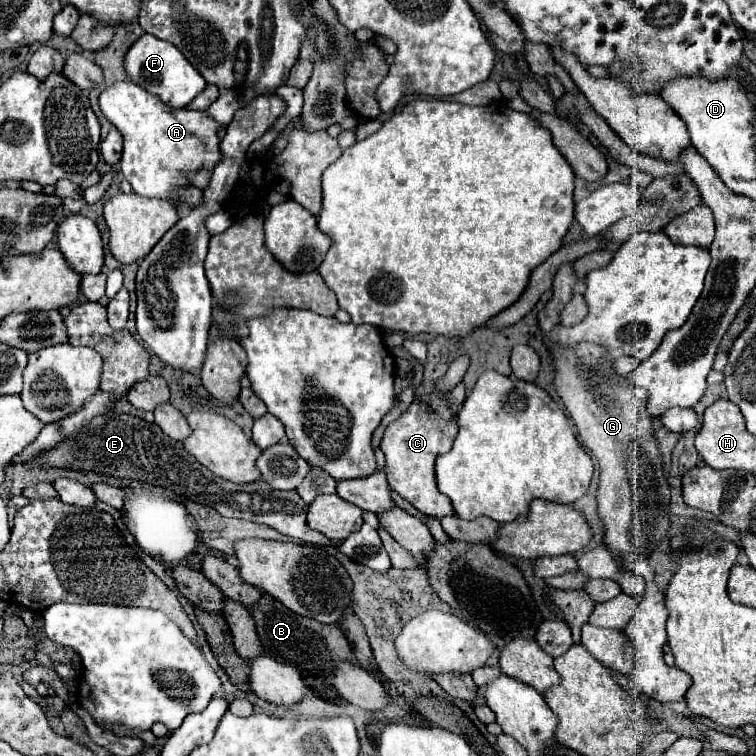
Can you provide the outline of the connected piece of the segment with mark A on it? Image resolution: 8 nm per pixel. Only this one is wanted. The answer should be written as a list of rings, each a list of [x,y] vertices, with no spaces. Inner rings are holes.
[[[131,81],[111,85],[99,97],[103,115],[123,133],[121,173],[131,183],[133,191],[143,197],[161,197],[175,201],[177,189],[191,185],[189,171],[213,171],[221,161],[217,123],[201,111],[179,109],[171,111],[155,95],[137,87]],[[205,119],[205,123],[203,123]],[[205,133],[205,135],[203,135]]]

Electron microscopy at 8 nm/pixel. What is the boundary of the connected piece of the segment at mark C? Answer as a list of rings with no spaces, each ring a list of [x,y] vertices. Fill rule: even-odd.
[[[423,395],[415,397],[411,407],[391,425],[387,425],[381,439],[389,487],[399,493],[405,501],[409,501],[419,513],[435,519],[443,519],[455,513],[451,499],[439,493],[435,483],[435,459],[453,447],[455,435],[457,411],[453,411],[445,401],[435,395]]]

